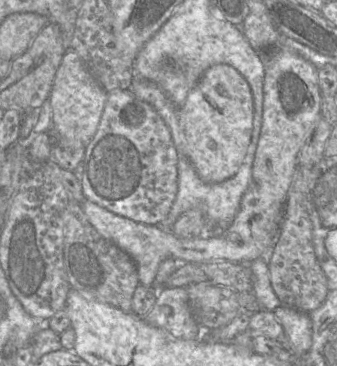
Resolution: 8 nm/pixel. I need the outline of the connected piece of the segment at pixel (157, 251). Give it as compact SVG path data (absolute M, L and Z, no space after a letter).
M278 49L266 63L262 127L253 162L252 181L235 218L219 234L184 239L162 226L147 225L117 215L86 198L81 208L100 235L133 259L142 286L154 285L160 264L167 258L180 263L229 261L249 264L263 257L268 262L279 236L288 192L298 168L299 152L321 116L320 108L318 69L296 53Z

